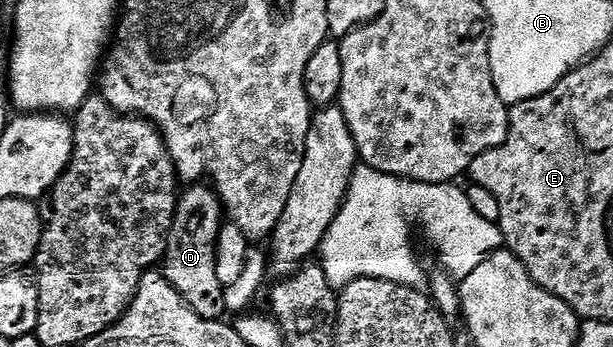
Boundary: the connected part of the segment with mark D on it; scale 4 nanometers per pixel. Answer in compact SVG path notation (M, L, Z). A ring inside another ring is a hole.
M198 182L178 195L169 234L165 237L165 280L181 295L186 306L204 320L221 320L227 312L224 304L226 285L219 282L219 274L215 270L217 236L222 223L223 209L216 192Z

